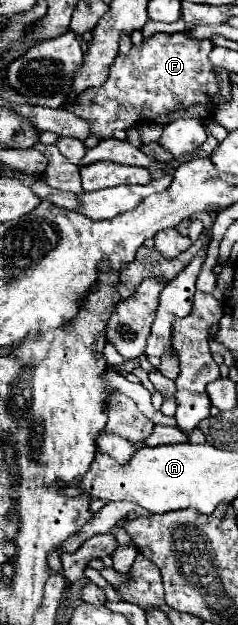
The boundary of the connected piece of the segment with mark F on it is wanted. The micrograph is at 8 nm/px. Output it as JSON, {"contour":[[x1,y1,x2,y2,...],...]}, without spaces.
{"contour":[[189,30,183,34,153,34,141,46,119,54,111,64,107,82,83,92,79,102,67,106,67,110,75,110,77,116,89,120,93,134,111,138,115,130,141,124,143,118,163,124,173,110,189,108,195,102,217,102,219,86,209,62,211,48,211,40,195,40]]}

